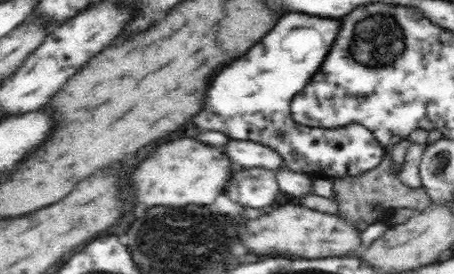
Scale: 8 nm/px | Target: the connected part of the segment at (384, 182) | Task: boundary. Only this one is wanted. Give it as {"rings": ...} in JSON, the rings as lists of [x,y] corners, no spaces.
{"rings":[[[390,153],[383,155],[381,162],[368,171],[362,172],[355,176],[340,176],[340,179],[334,179],[334,201],[338,203],[339,213],[342,218],[350,219],[358,230],[364,231],[376,219],[376,211],[379,209],[408,208],[420,212],[432,205],[427,197],[425,190],[410,189],[406,187],[399,178],[399,174],[392,167],[392,157]]]}

